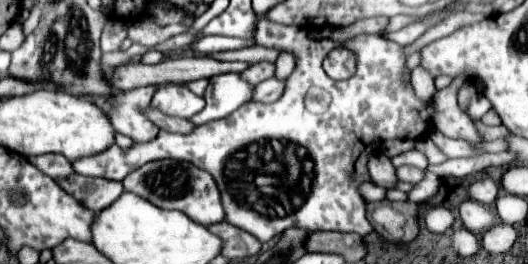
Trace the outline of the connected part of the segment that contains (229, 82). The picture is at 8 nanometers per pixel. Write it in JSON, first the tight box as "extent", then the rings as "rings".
{"extent":[192,74,252,126],"rings":[[[222,74],[222,76],[212,76],[204,100],[206,106],[202,112],[192,116],[192,122],[196,126],[202,126],[210,120],[224,118],[238,110],[242,104],[250,102],[252,98],[252,86],[244,82],[238,74]]]}

